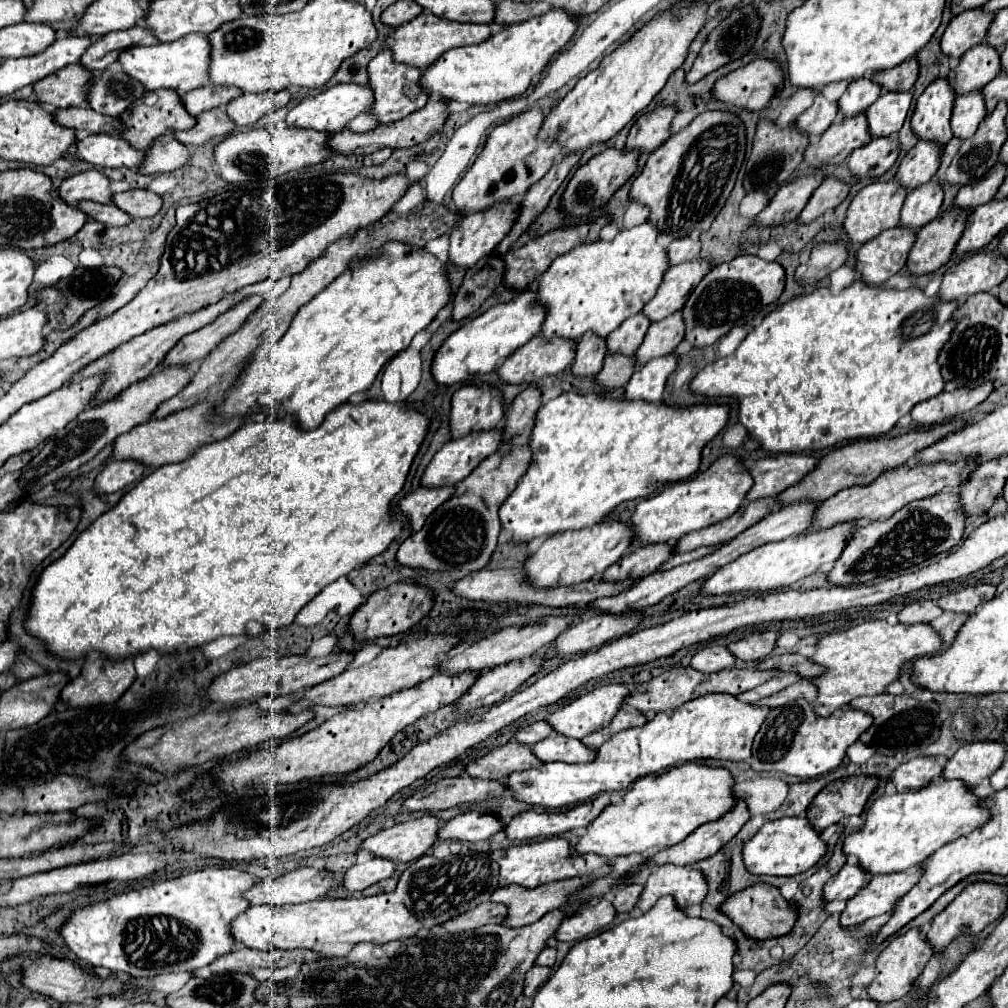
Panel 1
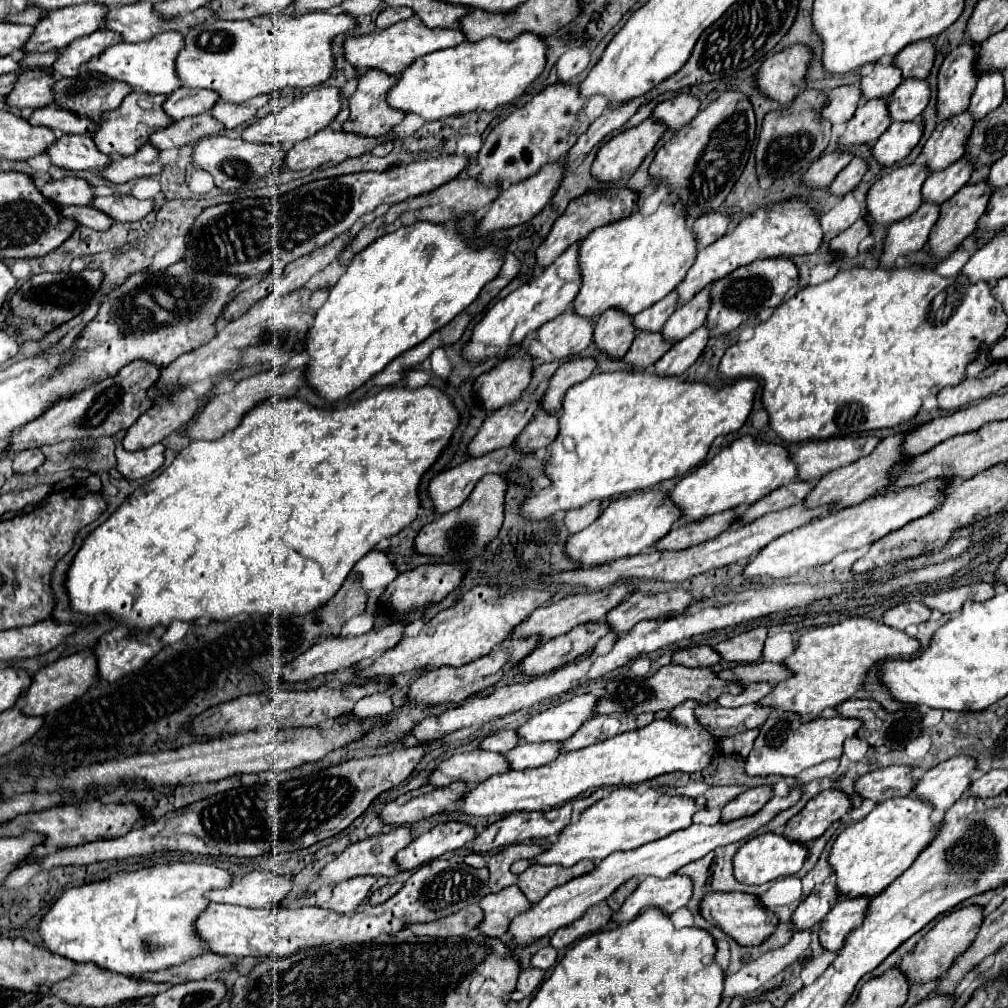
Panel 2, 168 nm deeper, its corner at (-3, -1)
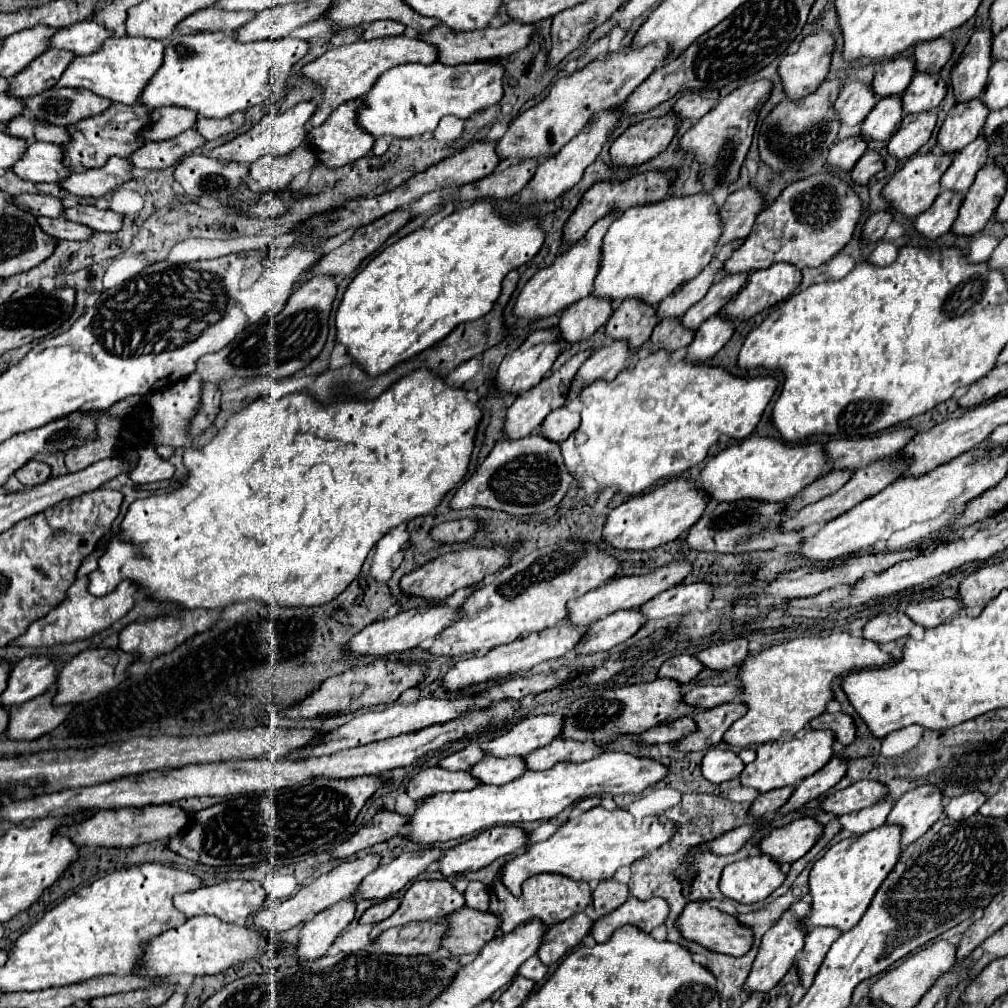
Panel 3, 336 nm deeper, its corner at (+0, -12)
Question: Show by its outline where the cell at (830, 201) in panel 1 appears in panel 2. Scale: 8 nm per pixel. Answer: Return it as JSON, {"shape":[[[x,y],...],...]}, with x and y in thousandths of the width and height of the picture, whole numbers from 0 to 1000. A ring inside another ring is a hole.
{"shape":[[[847,155],[845,161],[827,177],[827,181],[823,185],[823,190],[831,192],[831,194],[841,192],[847,185],[853,183],[853,179],[859,173],[859,169],[861,169],[861,161],[855,159],[855,157],[851,157],[851,155]]]}

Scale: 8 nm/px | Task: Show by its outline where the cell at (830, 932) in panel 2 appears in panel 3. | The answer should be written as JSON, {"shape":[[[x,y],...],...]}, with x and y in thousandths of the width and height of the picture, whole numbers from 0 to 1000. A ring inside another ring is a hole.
{"shape":[[[809,920],[801,926],[797,945],[791,949],[793,969],[799,979],[803,979],[807,975],[822,939],[832,930],[834,930],[834,922],[830,922],[830,920]]]}

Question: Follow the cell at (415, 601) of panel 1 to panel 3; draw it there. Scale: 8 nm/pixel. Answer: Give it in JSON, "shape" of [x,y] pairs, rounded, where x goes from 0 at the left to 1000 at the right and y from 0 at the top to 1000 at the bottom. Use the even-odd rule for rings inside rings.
{"shape":[[[463,543],[457,547],[441,549],[441,551],[436,551],[434,555],[430,555],[428,559],[424,559],[424,561],[408,566],[406,570],[402,570],[398,574],[396,582],[398,582],[398,588],[408,588],[410,592],[418,592],[422,596],[436,598],[436,596],[443,594],[447,588],[451,588],[453,584],[461,584],[461,582],[477,578],[483,568],[485,570],[493,568],[501,561],[503,553],[505,553],[505,547],[499,543],[487,543],[487,545]]]}

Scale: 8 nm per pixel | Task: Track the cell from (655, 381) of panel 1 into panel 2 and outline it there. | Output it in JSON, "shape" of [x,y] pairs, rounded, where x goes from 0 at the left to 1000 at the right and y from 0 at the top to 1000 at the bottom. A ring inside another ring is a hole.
{"shape":[[[696,323],[696,325],[688,327],[687,331],[683,331],[679,337],[671,339],[671,343],[667,347],[663,347],[649,361],[651,371],[655,371],[655,373],[675,373],[675,371],[679,371],[690,359],[690,355],[696,351],[702,335],[704,335],[702,325]]]}

